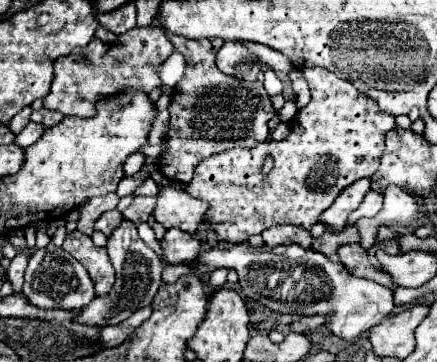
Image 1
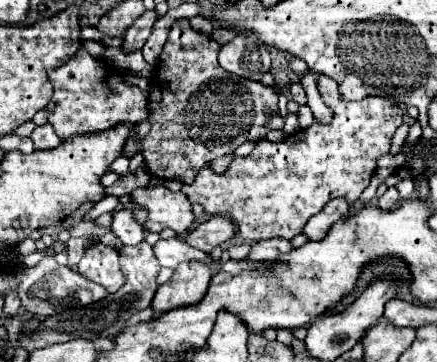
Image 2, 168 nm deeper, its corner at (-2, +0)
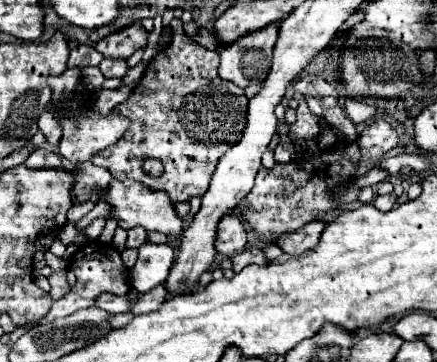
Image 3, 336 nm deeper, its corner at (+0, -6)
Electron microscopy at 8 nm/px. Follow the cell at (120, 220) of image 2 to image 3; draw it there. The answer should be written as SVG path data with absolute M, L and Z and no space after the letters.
M136 226L128 232L128 242L126 242L128 248L138 248L144 242L146 242L146 230L142 230L142 226Z

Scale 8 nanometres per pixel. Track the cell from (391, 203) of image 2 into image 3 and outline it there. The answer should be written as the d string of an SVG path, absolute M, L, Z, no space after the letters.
M392 192L392 194L384 194L384 196L376 196L372 204L374 204L376 210L388 212L388 210L392 210L396 206L396 202L398 202L398 196Z

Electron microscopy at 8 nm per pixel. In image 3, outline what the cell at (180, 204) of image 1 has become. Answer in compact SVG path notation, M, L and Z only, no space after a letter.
M112 180L106 190L92 194L94 204L100 202L100 200L104 200L112 208L110 216L116 218L118 226L124 228L124 230L130 230L134 226L144 226L148 232L156 230L156 232L162 232L162 234L182 234L182 230L184 230L184 220L174 212L170 198L166 198L166 194L162 194L162 192L146 190L146 186L142 186L140 182Z

